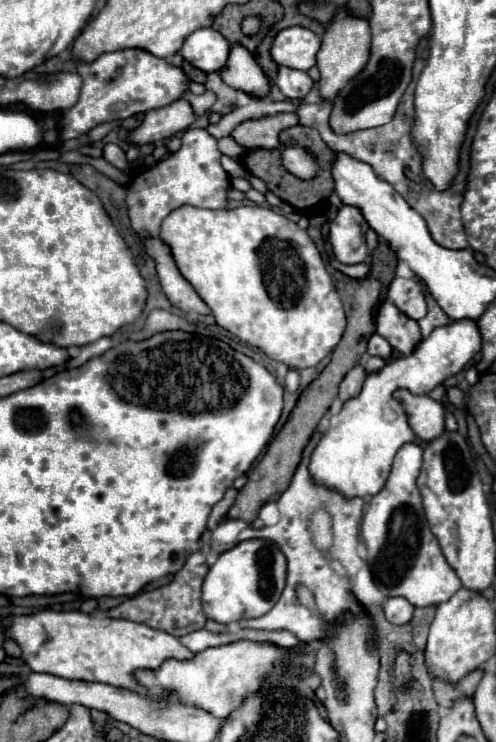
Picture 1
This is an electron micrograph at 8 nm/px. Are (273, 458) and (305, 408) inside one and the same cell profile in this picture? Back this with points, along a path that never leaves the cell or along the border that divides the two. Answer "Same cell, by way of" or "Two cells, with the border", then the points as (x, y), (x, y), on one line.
Same cell, by way of (285, 434)

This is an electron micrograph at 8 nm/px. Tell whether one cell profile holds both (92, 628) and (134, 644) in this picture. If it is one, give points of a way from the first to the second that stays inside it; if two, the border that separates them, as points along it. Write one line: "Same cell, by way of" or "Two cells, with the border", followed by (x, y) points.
Same cell, by way of (113, 639)

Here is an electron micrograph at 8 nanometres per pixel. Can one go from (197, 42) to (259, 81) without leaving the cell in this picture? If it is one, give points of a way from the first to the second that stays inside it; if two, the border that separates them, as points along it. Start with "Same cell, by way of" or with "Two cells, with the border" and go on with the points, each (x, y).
Two cells, with the border (218, 72), (228, 62), (228, 57), (230, 56), (231, 51), (231, 44)

